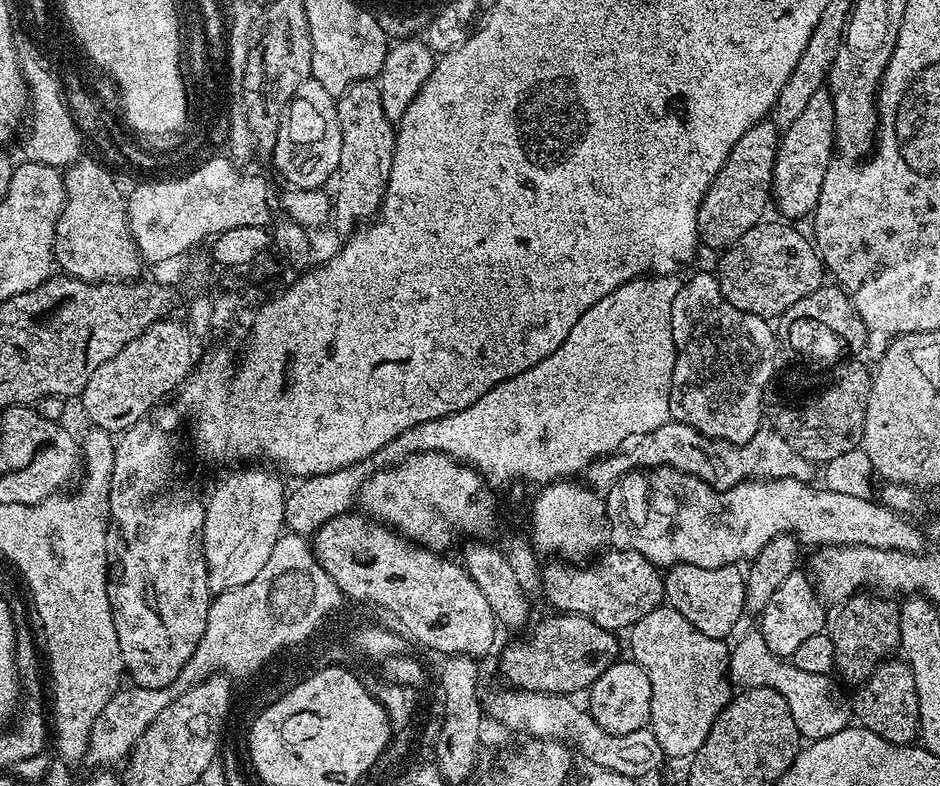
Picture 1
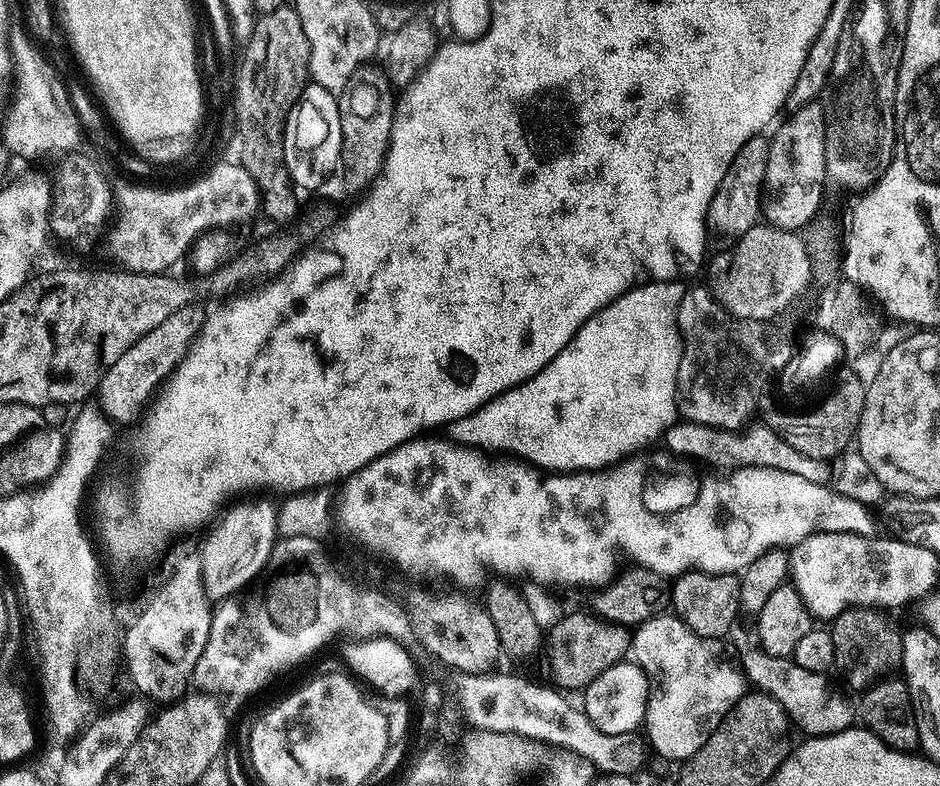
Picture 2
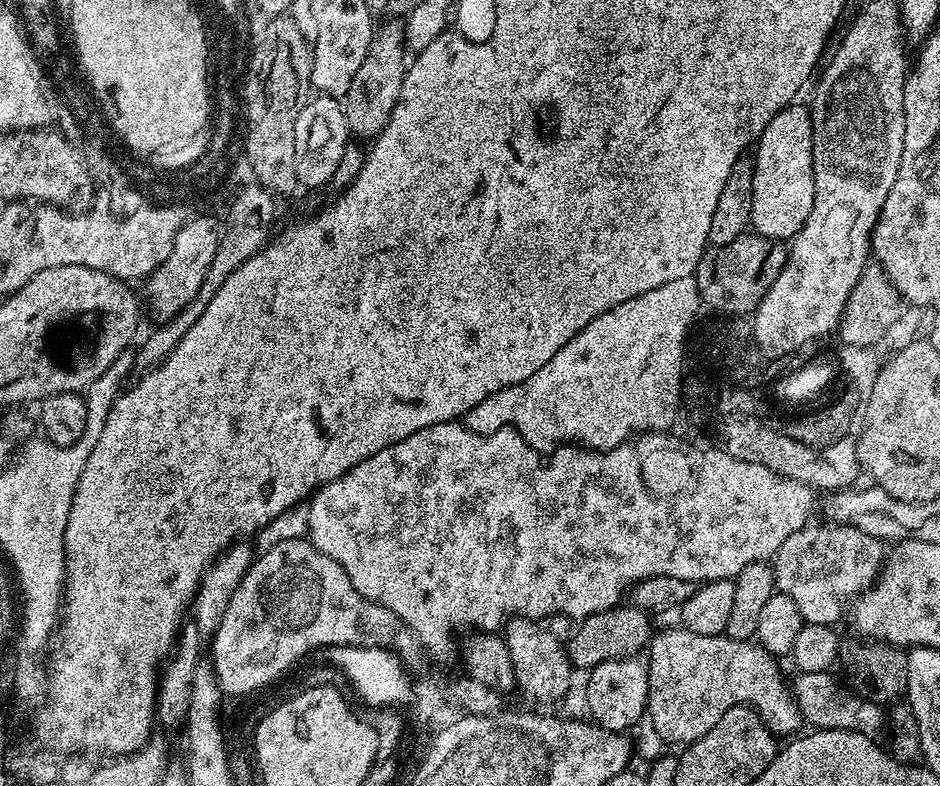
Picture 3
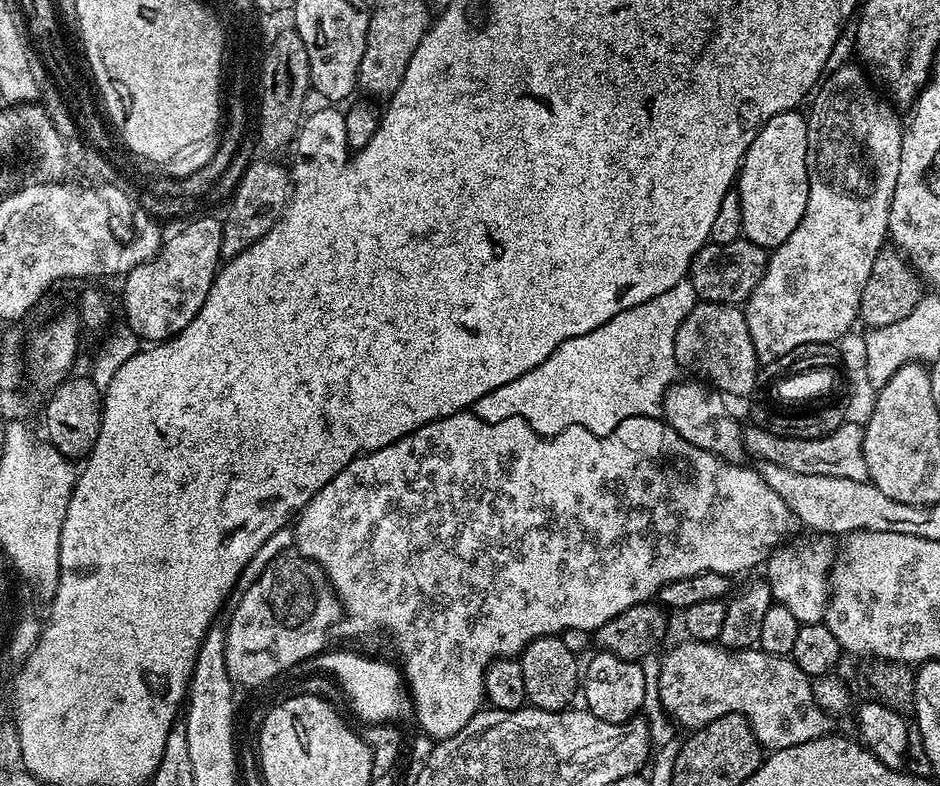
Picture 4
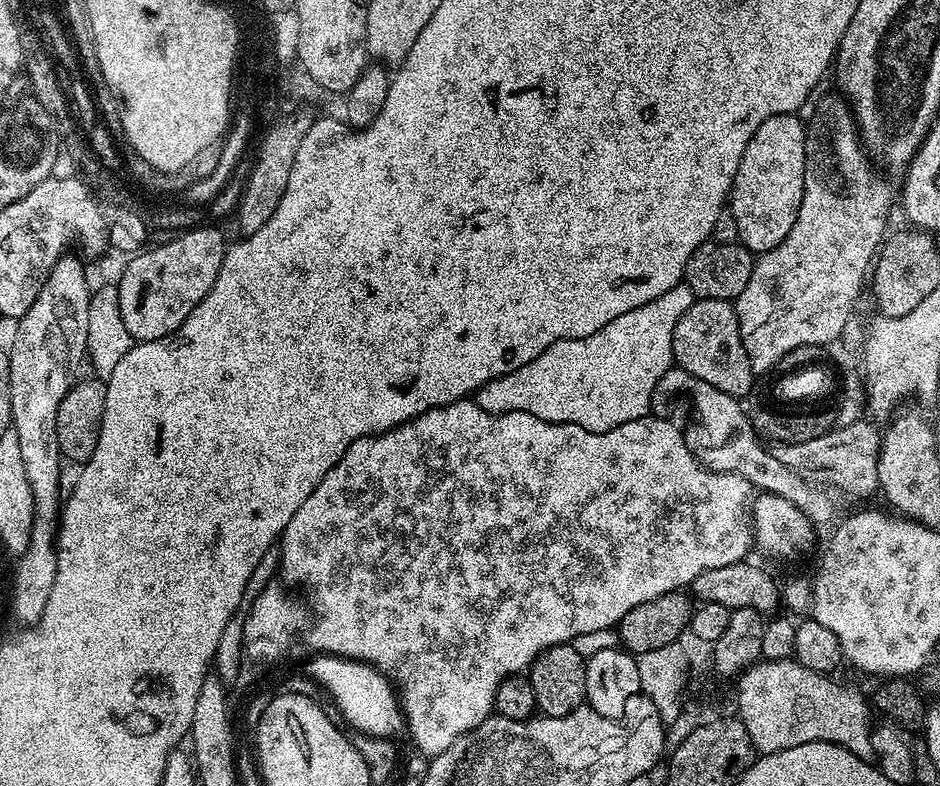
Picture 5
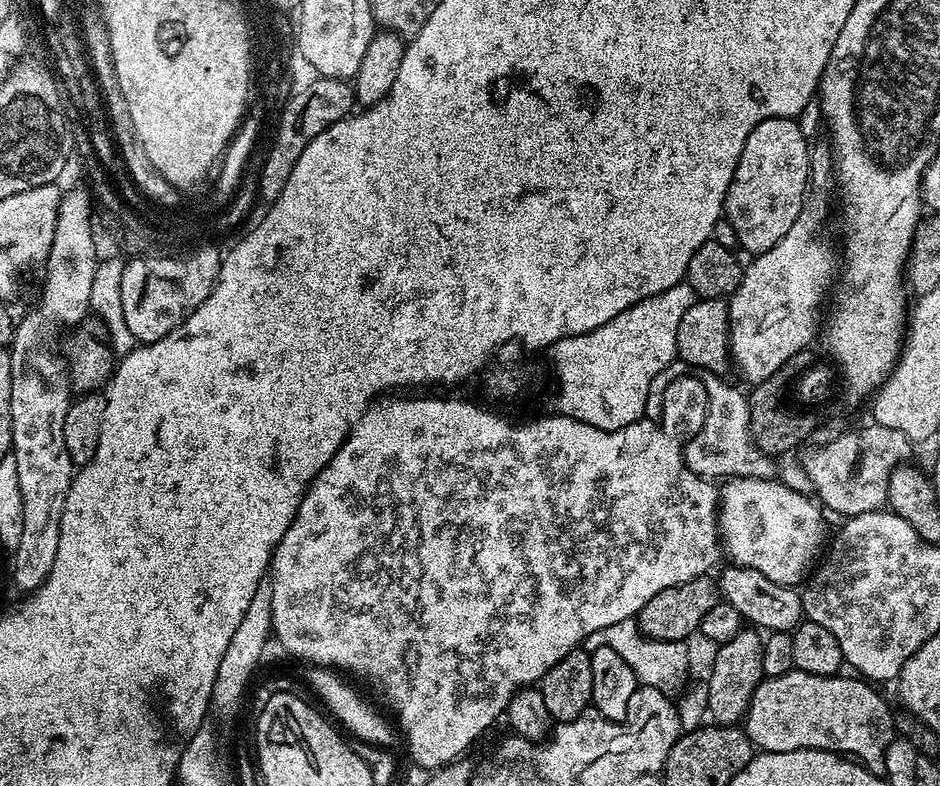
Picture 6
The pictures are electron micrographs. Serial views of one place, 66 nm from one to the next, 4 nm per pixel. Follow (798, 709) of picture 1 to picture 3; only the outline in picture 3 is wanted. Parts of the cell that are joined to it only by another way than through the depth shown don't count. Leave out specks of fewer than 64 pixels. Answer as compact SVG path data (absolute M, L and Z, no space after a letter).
M831 671L824 673L797 673L792 689L801 719L813 729L849 729L866 737L879 739L886 730L885 709L872 700L862 699Z

